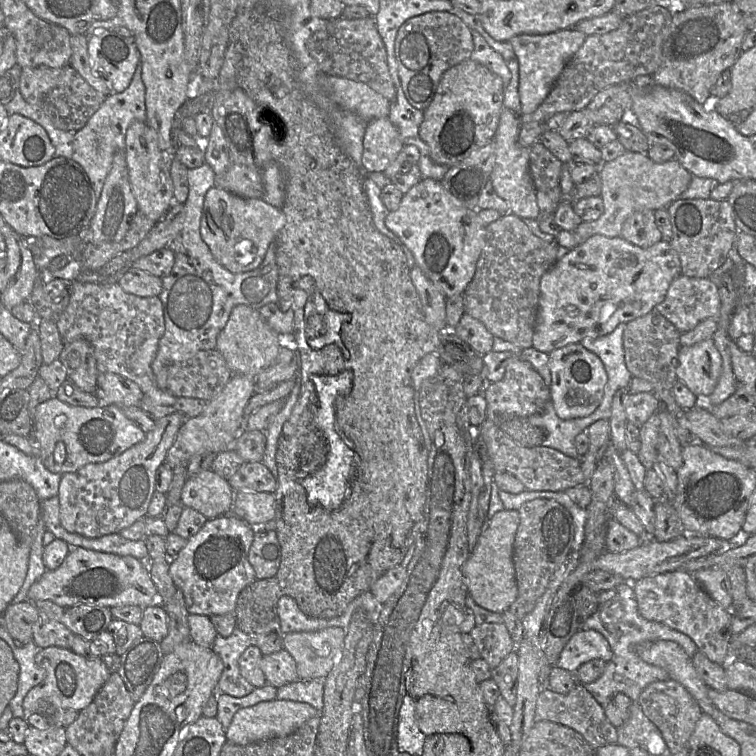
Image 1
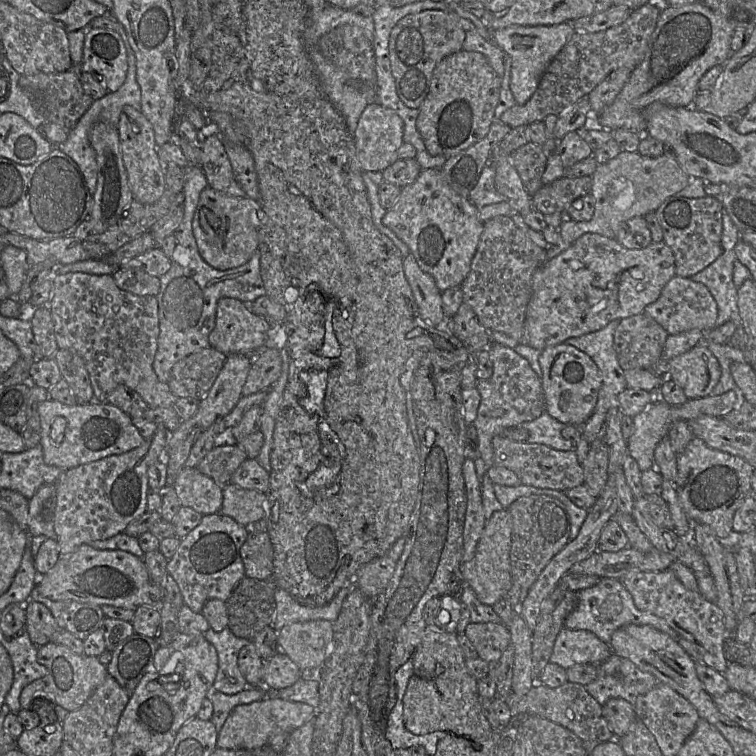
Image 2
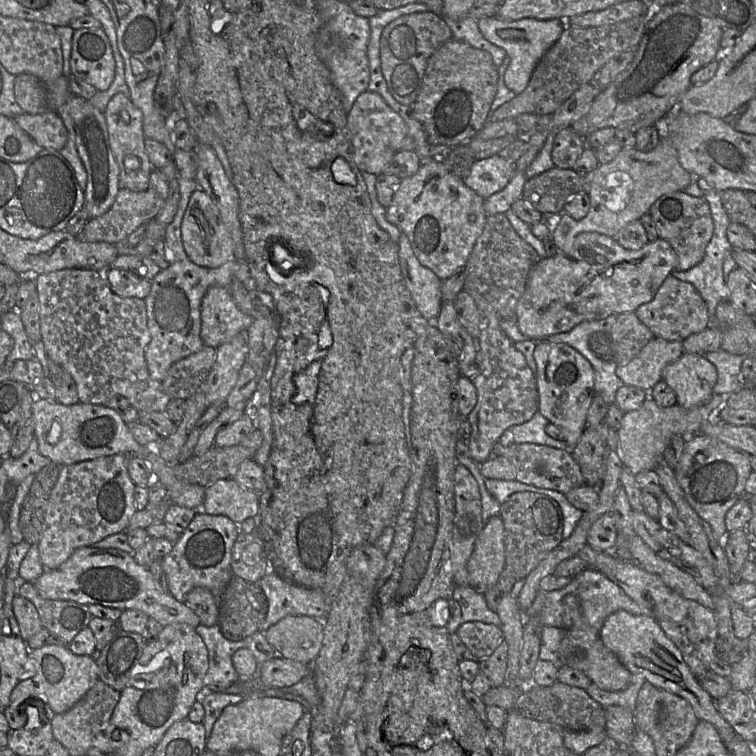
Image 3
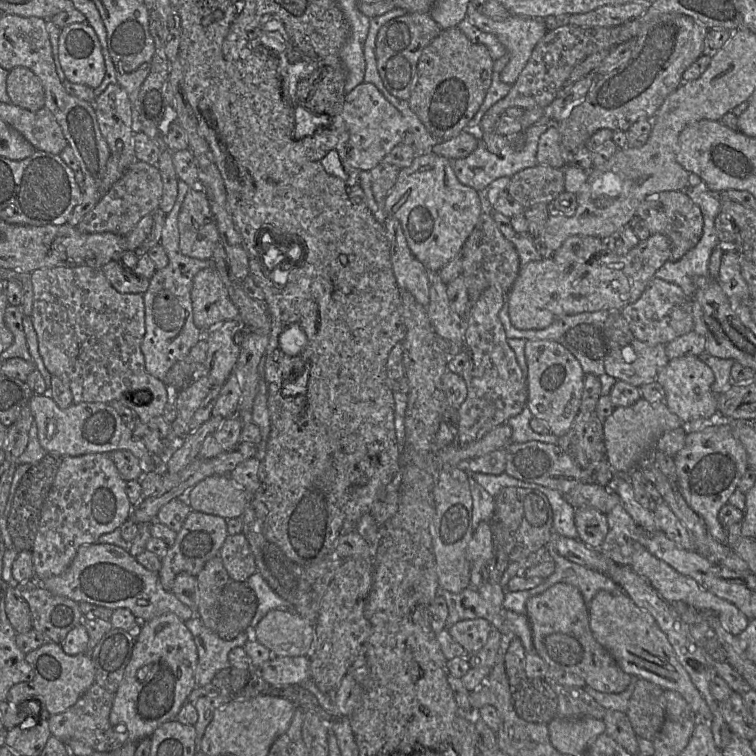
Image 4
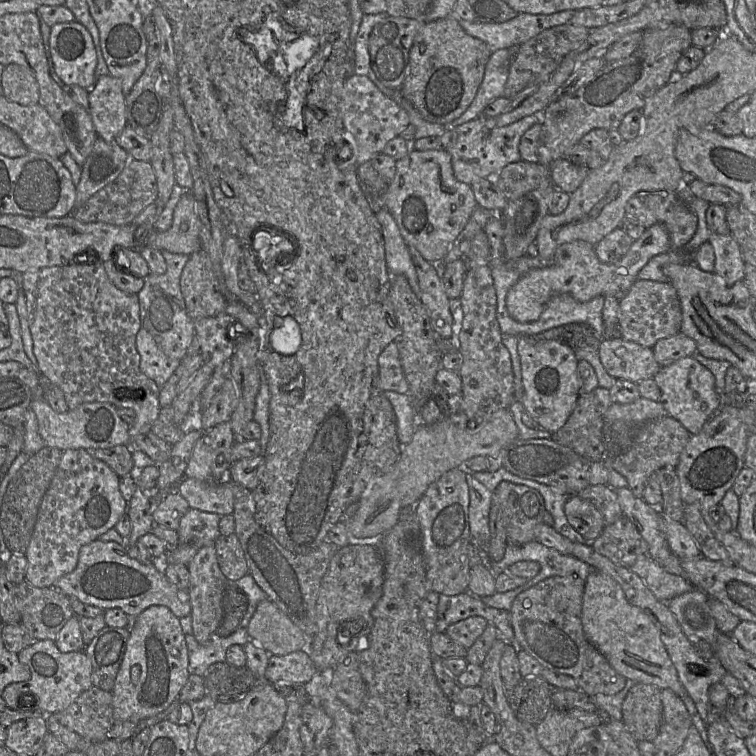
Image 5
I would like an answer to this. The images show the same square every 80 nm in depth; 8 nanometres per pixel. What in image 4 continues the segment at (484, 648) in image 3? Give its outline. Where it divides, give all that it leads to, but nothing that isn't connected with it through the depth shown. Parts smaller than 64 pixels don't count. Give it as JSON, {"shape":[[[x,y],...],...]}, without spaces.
{"shape":[[[477,618],[457,622],[448,628],[448,632],[469,654],[473,654],[485,645],[492,628],[486,619]]]}

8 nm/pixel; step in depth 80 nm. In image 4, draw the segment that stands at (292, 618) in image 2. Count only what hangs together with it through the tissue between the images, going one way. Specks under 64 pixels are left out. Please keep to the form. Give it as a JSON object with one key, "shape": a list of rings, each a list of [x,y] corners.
{"shape":[[[258,572],[248,577],[246,584],[254,591],[257,598],[257,609],[255,615],[249,628],[245,631],[249,636],[249,640],[255,640],[253,637],[254,627],[267,614],[267,612],[273,609],[288,610],[293,612],[293,608],[289,602],[281,598],[270,588]]]}

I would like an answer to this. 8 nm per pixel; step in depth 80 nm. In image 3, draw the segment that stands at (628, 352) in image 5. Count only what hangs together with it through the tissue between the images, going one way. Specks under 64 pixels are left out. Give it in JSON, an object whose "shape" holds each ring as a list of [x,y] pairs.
{"shape":[[[653,338],[628,364],[617,366],[616,375],[625,385],[650,391],[662,380],[663,369],[684,353],[682,341]]]}

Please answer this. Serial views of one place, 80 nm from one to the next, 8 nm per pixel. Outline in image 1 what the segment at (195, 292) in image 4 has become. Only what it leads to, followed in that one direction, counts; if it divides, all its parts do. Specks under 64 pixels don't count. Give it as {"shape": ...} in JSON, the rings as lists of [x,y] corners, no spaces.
{"shape":[[[240,304],[232,309],[227,324],[218,334],[215,349],[222,354],[232,374],[255,377],[276,361],[280,336],[263,320],[257,310]]]}

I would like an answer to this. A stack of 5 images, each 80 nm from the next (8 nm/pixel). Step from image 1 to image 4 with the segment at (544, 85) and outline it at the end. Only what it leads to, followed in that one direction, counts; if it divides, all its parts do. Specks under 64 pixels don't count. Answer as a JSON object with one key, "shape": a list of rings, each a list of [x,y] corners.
{"shape":[[[471,1],[466,17],[481,31],[496,36],[505,46],[509,62],[501,72],[501,79],[509,85],[517,81],[534,47],[548,32],[542,19],[511,16],[504,21],[493,20],[479,13]]]}

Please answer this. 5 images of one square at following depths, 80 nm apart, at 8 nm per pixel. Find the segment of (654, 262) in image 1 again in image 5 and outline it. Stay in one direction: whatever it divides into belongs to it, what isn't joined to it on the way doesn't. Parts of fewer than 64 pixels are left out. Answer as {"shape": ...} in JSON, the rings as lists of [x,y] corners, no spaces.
{"shape":[[[654,224],[634,240],[628,252],[619,261],[603,263],[595,253],[593,244],[575,240],[562,244],[553,256],[553,265],[533,268],[521,276],[509,290],[506,305],[512,319],[520,323],[530,323],[539,319],[548,301],[562,294],[569,294],[579,302],[587,302],[597,296],[611,295],[621,299],[638,280],[640,270],[655,256],[672,249],[666,228]]]}

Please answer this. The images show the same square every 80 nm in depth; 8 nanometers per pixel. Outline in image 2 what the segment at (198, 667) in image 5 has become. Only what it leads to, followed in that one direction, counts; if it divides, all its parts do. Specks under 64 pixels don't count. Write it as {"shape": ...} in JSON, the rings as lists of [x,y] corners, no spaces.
{"shape":[[[210,628],[203,636],[215,647],[218,655],[218,671],[212,687],[227,695],[249,689],[249,683],[238,666],[238,654],[244,646],[252,642],[235,636],[229,628],[219,632]]]}

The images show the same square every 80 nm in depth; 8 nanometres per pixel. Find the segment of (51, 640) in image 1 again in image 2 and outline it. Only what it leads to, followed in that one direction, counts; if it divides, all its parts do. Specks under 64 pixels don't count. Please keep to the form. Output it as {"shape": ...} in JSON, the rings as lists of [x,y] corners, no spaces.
{"shape":[[[28,601],[25,603],[25,611],[25,632],[37,647],[48,644],[54,633],[63,630],[44,605]]]}

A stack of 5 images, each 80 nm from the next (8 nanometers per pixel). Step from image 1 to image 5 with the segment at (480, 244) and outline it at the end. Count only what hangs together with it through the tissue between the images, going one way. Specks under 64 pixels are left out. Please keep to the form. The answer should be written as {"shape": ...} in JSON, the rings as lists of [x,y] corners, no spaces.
{"shape":[[[414,149],[406,157],[396,160],[396,175],[384,194],[384,204],[395,218],[408,247],[416,249],[432,264],[444,264],[453,242],[466,226],[474,209],[479,206],[471,185],[455,177],[449,151]]]}

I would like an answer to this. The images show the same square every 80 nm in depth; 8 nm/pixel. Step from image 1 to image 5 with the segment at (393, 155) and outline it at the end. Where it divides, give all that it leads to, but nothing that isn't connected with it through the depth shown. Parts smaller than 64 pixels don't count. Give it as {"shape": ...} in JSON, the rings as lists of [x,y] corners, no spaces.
{"shape":[[[354,73],[347,78],[341,100],[341,114],[345,125],[344,142],[350,147],[351,156],[345,156],[345,165],[356,165],[371,161],[377,154],[382,153],[386,144],[400,136],[401,132],[411,123],[408,113],[393,99],[386,96],[378,86],[367,76]]]}

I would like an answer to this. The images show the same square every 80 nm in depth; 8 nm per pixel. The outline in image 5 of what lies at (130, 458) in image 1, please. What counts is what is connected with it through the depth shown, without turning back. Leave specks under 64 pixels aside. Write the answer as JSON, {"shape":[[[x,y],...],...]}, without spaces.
{"shape":[[[84,449],[62,452],[50,486],[41,501],[34,531],[24,553],[28,562],[26,582],[38,588],[53,587],[60,577],[75,569],[82,546],[114,528],[127,511],[119,480],[120,477],[107,464]]]}

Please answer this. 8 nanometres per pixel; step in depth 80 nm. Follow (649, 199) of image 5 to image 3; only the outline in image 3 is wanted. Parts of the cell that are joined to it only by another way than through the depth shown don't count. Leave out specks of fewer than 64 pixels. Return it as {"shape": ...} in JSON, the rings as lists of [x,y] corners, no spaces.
{"shape":[[[684,191],[665,194],[651,206],[651,215],[660,238],[666,240],[677,255],[675,269],[686,271],[699,264],[714,233],[710,206],[703,197],[694,197]]]}

